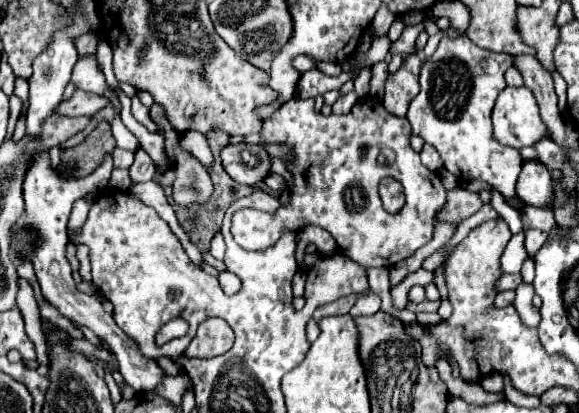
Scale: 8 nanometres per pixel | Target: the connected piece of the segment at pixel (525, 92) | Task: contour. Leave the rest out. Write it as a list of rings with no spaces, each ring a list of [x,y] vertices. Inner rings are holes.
[[[506,86],[496,98],[492,110],[494,138],[504,146],[532,146],[548,136],[548,130],[538,114],[538,104],[530,88]]]

